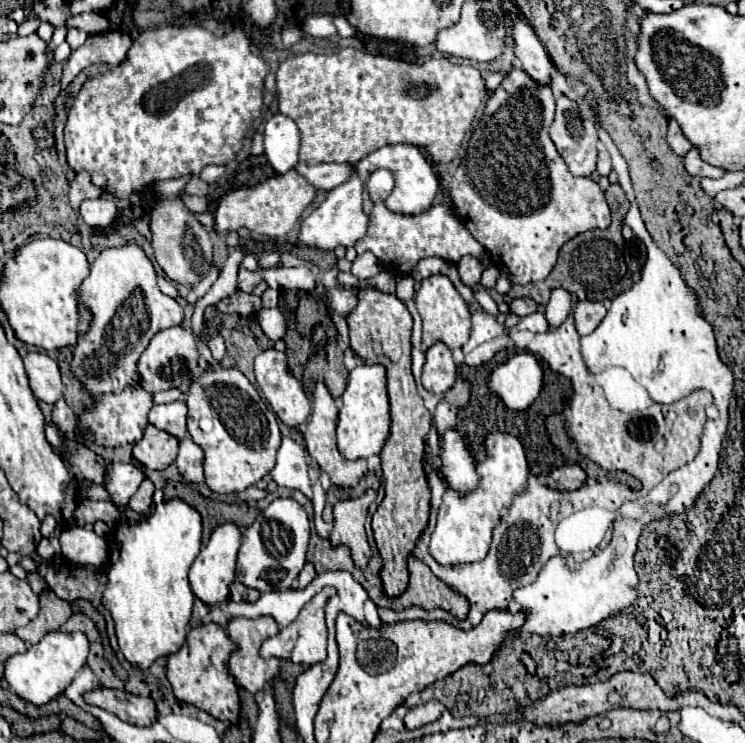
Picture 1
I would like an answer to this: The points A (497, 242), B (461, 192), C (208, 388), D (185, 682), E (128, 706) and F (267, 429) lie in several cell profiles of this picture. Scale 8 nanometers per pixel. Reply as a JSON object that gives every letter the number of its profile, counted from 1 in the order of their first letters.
{"A":1,"B":1,"C":2,"D":3,"E":4,"F":2}

